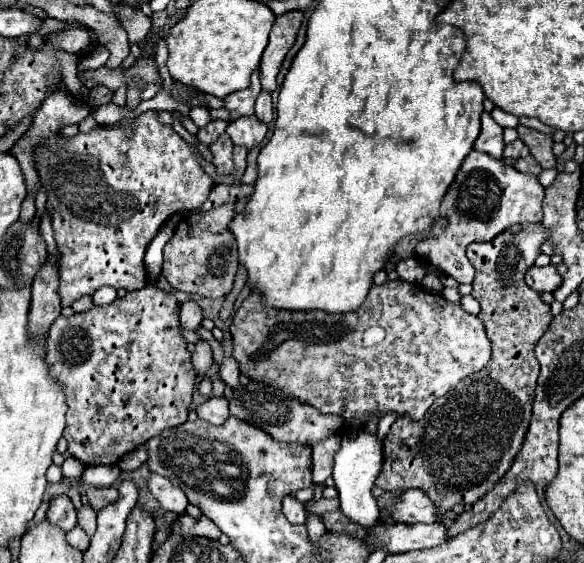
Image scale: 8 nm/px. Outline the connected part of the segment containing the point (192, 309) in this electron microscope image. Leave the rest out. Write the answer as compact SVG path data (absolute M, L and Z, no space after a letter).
M186 300L180 304L180 324L186 330L196 330L202 322L202 310L194 300Z

